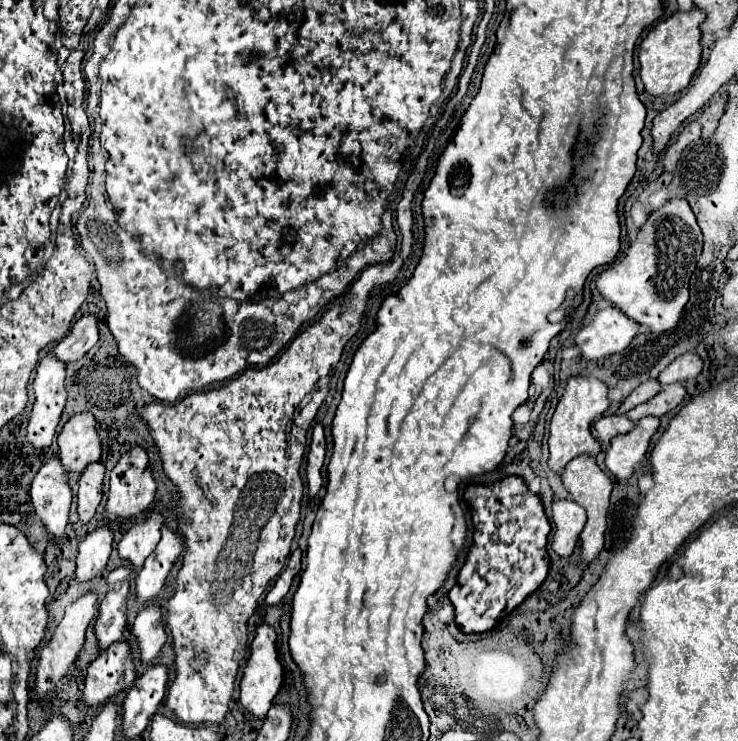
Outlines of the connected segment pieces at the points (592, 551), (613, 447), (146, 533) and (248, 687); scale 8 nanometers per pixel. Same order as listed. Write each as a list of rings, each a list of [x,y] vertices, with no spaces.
[[[578,455],[574,457],[566,469],[562,471],[562,483],[572,495],[572,499],[582,505],[588,513],[586,527],[580,535],[582,539],[582,561],[594,561],[604,545],[604,529],[606,529],[606,511],[608,511],[608,501],[610,501],[610,491],[612,491],[612,481],[604,475],[604,471],[596,465],[596,459],[592,455]]]
[[[644,417],[636,423],[632,431],[616,435],[606,451],[606,467],[618,479],[630,479],[632,475],[636,475],[646,459],[650,439],[654,437],[656,431],[658,431],[658,419]]]
[[[152,513],[146,521],[132,525],[118,543],[118,553],[136,571],[144,565],[148,555],[156,549],[160,541],[160,527],[164,523],[162,513]]]
[[[262,623],[256,629],[256,637],[250,645],[250,659],[246,663],[242,681],[240,681],[240,703],[258,719],[264,719],[268,709],[272,707],[272,699],[276,697],[276,693],[280,691],[284,683],[284,667],[280,663],[278,657],[278,647],[276,647],[276,631],[272,629],[272,625]]]

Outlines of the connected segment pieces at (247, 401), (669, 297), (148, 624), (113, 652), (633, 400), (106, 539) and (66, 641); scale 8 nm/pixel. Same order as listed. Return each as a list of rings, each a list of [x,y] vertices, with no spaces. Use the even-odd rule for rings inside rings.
[[[416,171],[410,175],[402,201],[398,203],[396,221],[402,233],[400,255],[396,255],[386,265],[366,267],[360,277],[350,285],[340,305],[332,305],[320,321],[304,329],[276,361],[262,369],[248,369],[220,389],[192,393],[174,405],[150,403],[138,411],[140,417],[148,423],[154,443],[162,455],[164,473],[182,491],[178,507],[178,527],[186,537],[186,553],[184,565],[176,577],[176,595],[168,601],[166,623],[172,631],[172,643],[176,651],[176,679],[168,687],[166,705],[174,709],[174,713],[184,723],[214,725],[220,723],[228,711],[228,703],[234,693],[234,681],[240,671],[240,661],[246,657],[246,623],[256,611],[258,599],[266,591],[268,583],[280,575],[286,557],[290,555],[290,543],[294,539],[294,529],[300,519],[300,501],[304,495],[300,465],[306,451],[308,427],[314,421],[318,407],[328,395],[328,375],[332,367],[340,361],[344,345],[360,329],[362,313],[366,311],[366,303],[372,289],[380,287],[382,283],[392,283],[398,277],[404,261],[412,253],[414,215],[410,203],[418,185],[422,183],[422,177],[424,173]]]
[[[670,199],[664,207],[650,213],[648,221],[642,225],[636,241],[626,251],[626,257],[620,263],[614,263],[600,273],[596,287],[614,307],[622,309],[630,319],[640,325],[646,325],[654,333],[664,333],[676,327],[684,305],[688,303],[688,281],[696,269],[696,261],[702,253],[702,233],[696,223],[696,215],[684,199]]]
[[[154,603],[144,605],[144,609],[138,613],[138,617],[132,625],[132,633],[136,635],[136,641],[140,645],[142,663],[152,661],[168,639],[160,605],[154,605]]]
[[[120,639],[98,655],[88,667],[84,703],[102,705],[136,681],[130,641]]]
[[[650,379],[648,383],[642,383],[640,387],[636,387],[636,391],[632,391],[632,393],[622,401],[622,405],[620,405],[620,409],[618,409],[618,415],[624,415],[624,413],[630,411],[632,407],[636,407],[636,405],[652,399],[660,389],[662,389],[662,385],[660,385],[656,379]]]
[[[100,525],[86,535],[86,539],[80,543],[80,553],[76,559],[78,581],[90,581],[102,573],[112,551],[112,541],[114,541],[114,533],[110,525]]]
[[[88,591],[82,597],[78,597],[72,605],[68,605],[66,607],[66,615],[58,623],[52,639],[42,647],[40,661],[38,661],[38,667],[36,667],[36,691],[38,691],[40,697],[44,697],[48,691],[52,691],[58,685],[58,681],[66,675],[68,667],[74,663],[78,651],[84,645],[86,629],[88,629],[90,621],[96,617],[96,601],[98,601],[98,593],[96,591]]]

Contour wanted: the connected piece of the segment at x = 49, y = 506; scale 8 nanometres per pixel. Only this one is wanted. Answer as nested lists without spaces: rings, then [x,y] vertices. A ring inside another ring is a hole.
[[[58,455],[50,457],[48,463],[40,467],[32,481],[30,497],[34,511],[44,521],[46,529],[52,535],[62,537],[70,517],[72,489],[68,485],[68,475]]]

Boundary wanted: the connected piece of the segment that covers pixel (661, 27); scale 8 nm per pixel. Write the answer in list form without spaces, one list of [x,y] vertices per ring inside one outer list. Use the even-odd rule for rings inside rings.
[[[692,9],[690,13],[678,11],[666,21],[660,21],[640,45],[640,79],[650,95],[674,95],[680,93],[692,81],[694,71],[700,65],[702,45],[700,45],[700,25],[706,19],[704,11]]]

